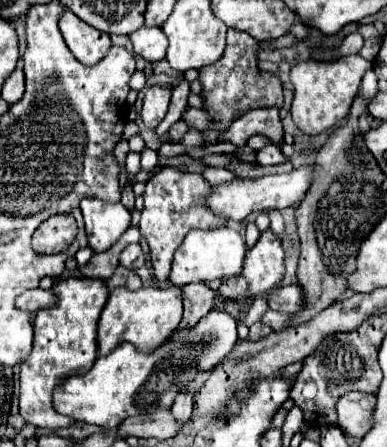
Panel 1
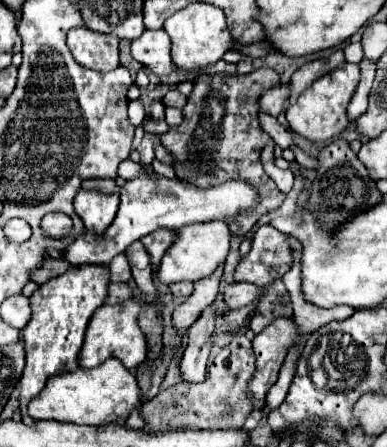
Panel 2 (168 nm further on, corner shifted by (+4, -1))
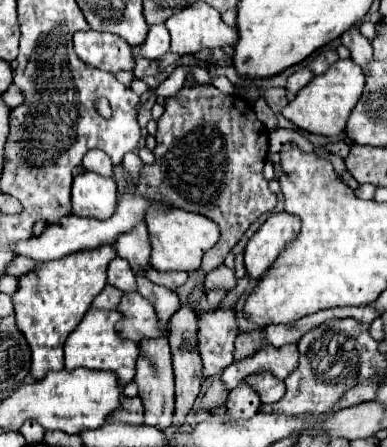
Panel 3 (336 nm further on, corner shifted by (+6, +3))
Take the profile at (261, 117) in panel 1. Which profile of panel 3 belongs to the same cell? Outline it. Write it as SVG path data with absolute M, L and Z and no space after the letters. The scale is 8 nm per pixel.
M303 68L303 70L299 70L299 72L295 72L295 74L291 74L291 76L287 78L285 88L287 88L287 92L297 94L305 84L309 84L309 80L311 80L311 78L313 78L313 74L309 74L309 70L307 70L307 68Z

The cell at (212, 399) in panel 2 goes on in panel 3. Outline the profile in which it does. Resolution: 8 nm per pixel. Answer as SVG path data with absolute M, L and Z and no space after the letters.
M215 376L215 378L211 380L211 384L209 384L207 392L205 392L205 394L203 394L203 398L201 398L201 408L203 408L203 410L207 410L207 412L213 412L213 408L225 406L227 396L229 396L229 392L227 392L225 384L221 382L221 378L219 378L219 376Z

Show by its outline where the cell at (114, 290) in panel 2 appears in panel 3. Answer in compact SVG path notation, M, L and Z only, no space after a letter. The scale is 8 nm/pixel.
M105 286L103 292L93 300L93 306L95 308L101 308L101 310L115 310L119 306L119 300L121 300L123 292L115 286Z

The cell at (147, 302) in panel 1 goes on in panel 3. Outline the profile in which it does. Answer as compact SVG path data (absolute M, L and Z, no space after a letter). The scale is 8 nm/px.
M91 308L75 332L65 342L65 368L99 368L99 370L113 370L121 384L133 380L135 374L135 360L139 356L139 346L127 338L121 338L117 332L117 322L121 320L121 312L117 310L97 310Z

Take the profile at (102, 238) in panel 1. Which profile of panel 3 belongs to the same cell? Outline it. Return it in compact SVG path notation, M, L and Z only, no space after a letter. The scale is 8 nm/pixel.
M85 172L73 180L73 214L105 220L111 218L118 201L117 184L113 178Z

